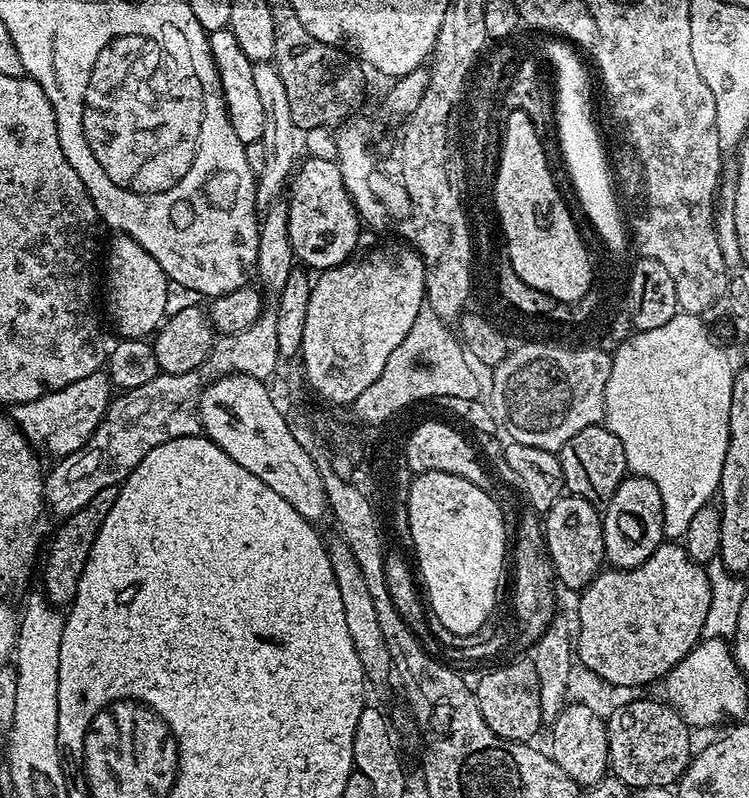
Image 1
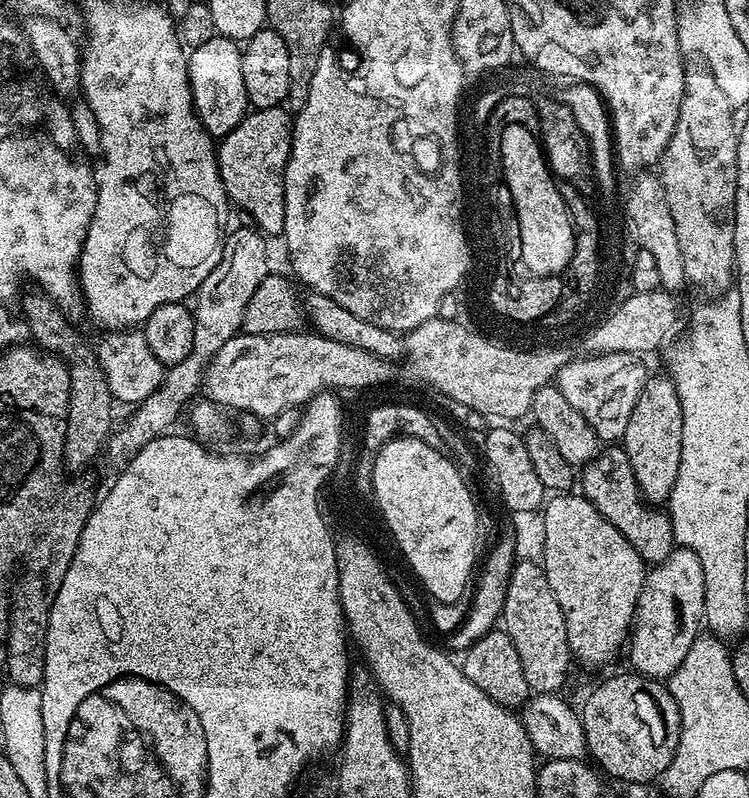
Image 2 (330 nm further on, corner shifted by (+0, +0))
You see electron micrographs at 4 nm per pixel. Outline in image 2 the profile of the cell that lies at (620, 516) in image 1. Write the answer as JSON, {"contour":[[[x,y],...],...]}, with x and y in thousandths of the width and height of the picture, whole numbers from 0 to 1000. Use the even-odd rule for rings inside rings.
{"contour":[[[870,469],[861,476],[846,519],[836,529],[830,560],[836,574],[841,574],[854,620],[872,634],[891,633],[905,599],[905,579],[911,579],[911,509],[896,471]]]}

